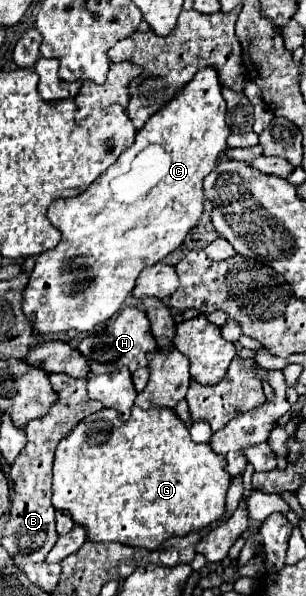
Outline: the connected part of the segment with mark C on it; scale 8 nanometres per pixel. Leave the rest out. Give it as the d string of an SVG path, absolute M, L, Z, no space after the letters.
M214 66L200 68L196 76L180 88L180 92L174 94L174 98L162 106L142 130L136 132L136 142L118 158L116 164L96 178L96 182L92 182L82 194L74 198L56 198L50 204L46 216L62 232L62 238L56 248L46 250L36 258L28 288L24 290L24 312L34 316L36 332L50 334L66 332L70 328L90 332L120 310L122 302L136 286L142 268L160 262L176 250L200 220L204 202L202 180L216 168L218 156L228 146L228 136L226 102L222 98L218 72Z

